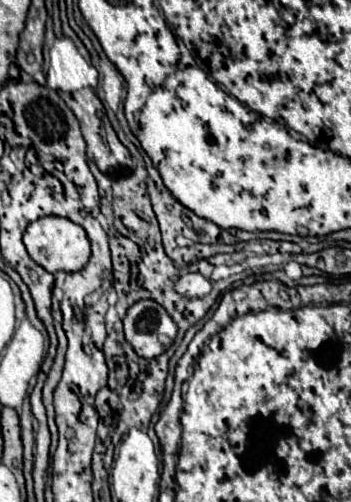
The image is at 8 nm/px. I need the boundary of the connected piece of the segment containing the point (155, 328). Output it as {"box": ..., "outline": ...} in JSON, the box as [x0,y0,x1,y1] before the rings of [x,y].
{"box":[123,301,177,357],"outline":[[[155,301],[135,303],[123,319],[125,339],[139,357],[159,357],[175,339],[177,325]]]}

